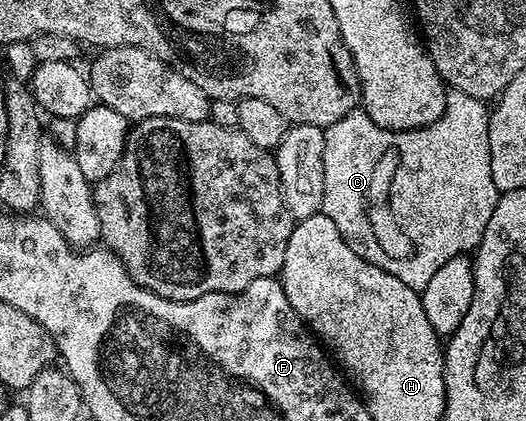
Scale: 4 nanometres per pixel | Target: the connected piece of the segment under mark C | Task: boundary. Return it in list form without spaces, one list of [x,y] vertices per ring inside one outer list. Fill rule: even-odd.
[[[449,89],[444,115],[438,120],[434,120],[434,124],[423,126],[417,130],[382,132],[382,127],[374,124],[374,120],[370,120],[370,116],[360,108],[350,111],[345,118],[326,127],[324,130],[324,204],[326,212],[330,216],[330,220],[334,220],[334,228],[338,228],[338,232],[342,232],[346,244],[350,244],[350,248],[354,248],[354,252],[358,252],[358,256],[362,256],[362,260],[370,260],[370,264],[382,268],[382,272],[390,272],[390,276],[398,276],[398,280],[402,280],[402,284],[419,292],[426,288],[426,284],[430,284],[430,276],[434,276],[434,272],[438,272],[438,268],[442,268],[442,264],[446,264],[446,260],[459,254],[467,255],[469,252],[475,251],[476,245],[480,243],[486,232],[486,224],[490,224],[490,216],[494,213],[496,202],[501,196],[501,191],[497,190],[494,182],[490,182],[490,175],[492,175],[490,172],[490,146],[486,146],[489,113],[489,107],[481,99],[466,96],[466,92]]]

